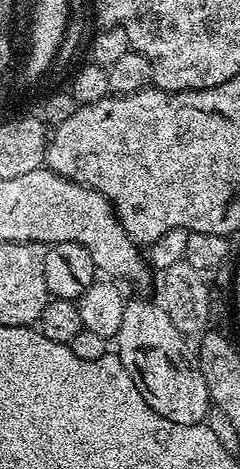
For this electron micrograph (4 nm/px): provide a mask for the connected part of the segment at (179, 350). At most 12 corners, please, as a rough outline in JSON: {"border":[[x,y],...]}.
{"border":[[130,298],[115,354],[143,401],[204,423],[209,390],[160,302]]}

